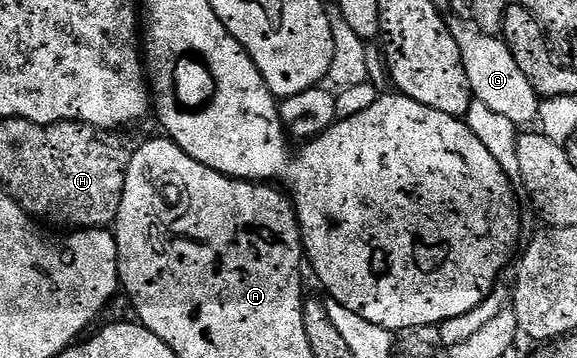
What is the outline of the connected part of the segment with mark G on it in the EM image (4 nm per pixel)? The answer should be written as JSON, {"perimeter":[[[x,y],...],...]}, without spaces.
{"perimeter":[[[457,17],[451,18],[449,25],[456,45],[460,45],[460,57],[464,61],[464,73],[468,73],[471,96],[477,102],[488,105],[492,113],[500,113],[500,117],[508,117],[508,121],[512,121],[515,125],[533,124],[538,118],[540,96],[534,92],[532,85],[528,85],[528,77],[520,73],[520,65],[516,65],[516,57],[512,57],[506,40],[498,35],[485,35],[478,27],[474,27],[471,23],[464,23]]]}

